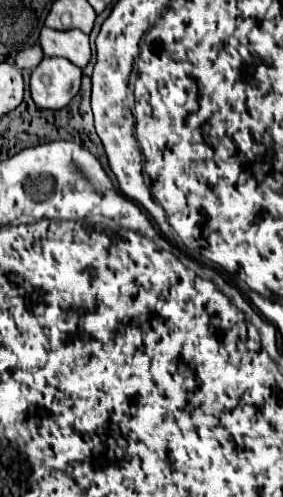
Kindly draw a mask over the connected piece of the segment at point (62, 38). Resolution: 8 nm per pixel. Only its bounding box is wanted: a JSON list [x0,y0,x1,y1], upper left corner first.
[39,27,91,69]

